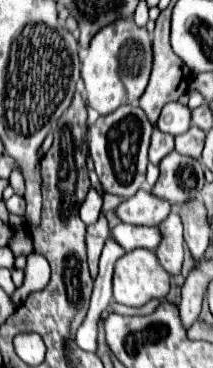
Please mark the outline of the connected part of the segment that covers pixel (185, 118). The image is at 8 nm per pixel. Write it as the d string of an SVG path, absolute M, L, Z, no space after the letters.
M172 102L172 104L166 104L162 108L162 114L156 122L156 126L166 132L166 134L172 134L172 136L178 136L178 134L184 134L188 128L190 128L190 108L180 104L180 102Z

